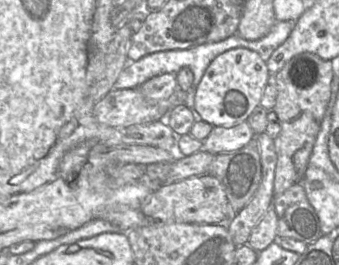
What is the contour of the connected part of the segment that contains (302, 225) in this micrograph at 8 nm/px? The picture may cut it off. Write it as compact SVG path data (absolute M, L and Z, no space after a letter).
M301 183L292 185L281 195L274 196L273 209L278 218L278 237L299 240L309 245L322 236L318 216Z

